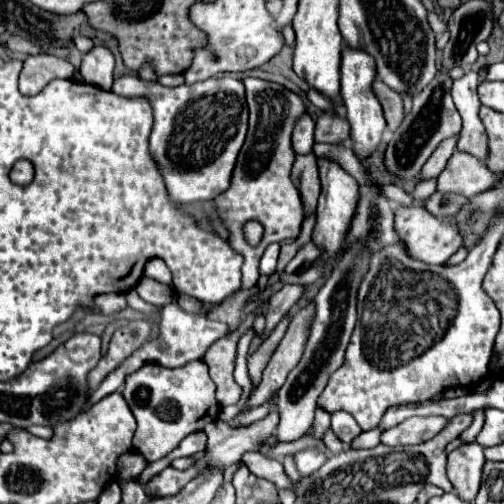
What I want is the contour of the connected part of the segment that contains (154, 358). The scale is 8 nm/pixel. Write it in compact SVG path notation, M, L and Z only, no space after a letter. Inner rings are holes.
M168 303L166 307L162 307L162 319L160 319L160 335L152 341L148 341L146 345L142 345L142 349L134 351L118 369L114 369L104 381L102 385L88 397L88 405L94 405L98 403L102 397L114 393L114 391L120 391L124 387L124 381L130 373L138 371L144 363L158 363L158 365L164 365L164 367L184 367L186 363L190 361L196 361L196 359L202 359L206 349L216 343L218 339L226 337L228 335L228 325L226 323L218 323L218 321L212 321L208 319L206 315L196 315L196 313L186 313L184 309L180 309L176 303Z

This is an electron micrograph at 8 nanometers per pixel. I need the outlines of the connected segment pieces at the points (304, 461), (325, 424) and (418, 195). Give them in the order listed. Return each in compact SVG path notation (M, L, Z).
M310 447L310 449L304 449L304 451L298 451L294 453L294 463L296 463L296 469L300 475L310 475L314 473L318 467L324 465L328 457L316 449L316 447Z
M316 408L314 422L312 426L311 436L322 440L324 433L330 428L331 415L320 409Z
M428 179L419 182L413 191L413 198L416 201L424 201L436 190L437 180Z

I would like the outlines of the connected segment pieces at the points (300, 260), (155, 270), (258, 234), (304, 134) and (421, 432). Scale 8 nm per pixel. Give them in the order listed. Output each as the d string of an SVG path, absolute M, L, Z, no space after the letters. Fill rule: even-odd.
M308 242L295 255L285 268L287 273L295 273L305 261L312 263L321 254L321 250L313 242Z
M150 259L150 261L146 261L144 275L150 277L150 279L156 279L160 283L166 283L172 290L174 289L170 269L166 267L166 263L162 259Z
M248 221L244 225L244 236L251 245L257 245L263 235L263 227L257 221Z
M306 115L298 119L296 131L292 133L292 144L296 154L308 154L314 145L314 121Z
M412 417L392 429L386 429L382 433L382 443L392 445L392 447L394 445L416 445L416 443L428 441L434 435L438 435L448 423L450 419L446 417Z

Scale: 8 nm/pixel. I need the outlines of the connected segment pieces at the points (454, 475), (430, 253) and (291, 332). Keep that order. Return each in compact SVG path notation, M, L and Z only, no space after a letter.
M468 443L448 453L446 475L462 501L470 503L476 499L484 463L484 449L478 443Z
M412 205L412 207L398 207L396 209L396 229L398 235L402 237L408 253L412 257L418 257L420 261L426 263L446 263L462 245L464 245L464 237L458 229L458 225L454 223L454 217L434 217L430 213L426 213L426 209L422 209L420 205Z
M314 301L308 303L306 307L298 309L292 315L290 327L284 335L284 339L280 341L278 349L272 353L264 373L262 373L262 381L260 385L254 389L252 397L248 399L248 403L240 409L240 413L262 405L266 399L270 399L286 381L288 373L298 365L302 353L304 353L304 345L308 341L310 335L310 323L314 321L316 315L316 305Z

